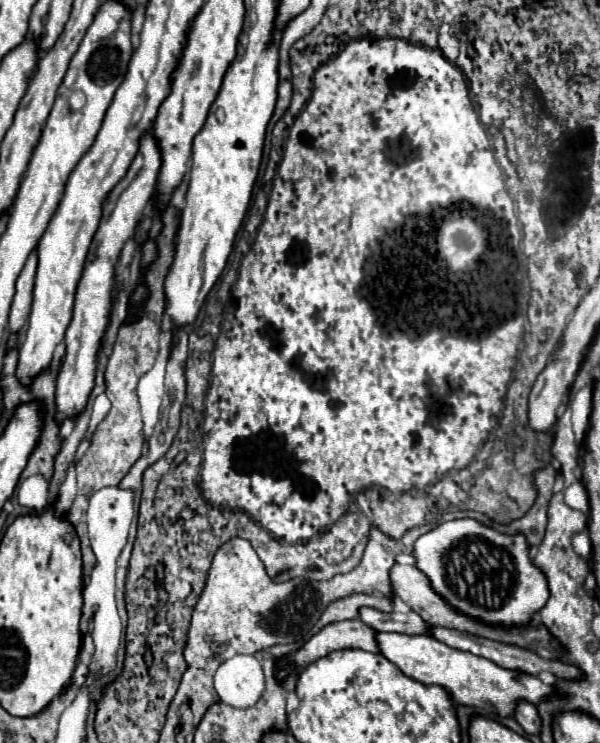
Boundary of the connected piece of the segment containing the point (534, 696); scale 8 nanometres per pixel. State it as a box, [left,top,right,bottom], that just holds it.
[375,632,553,716]

